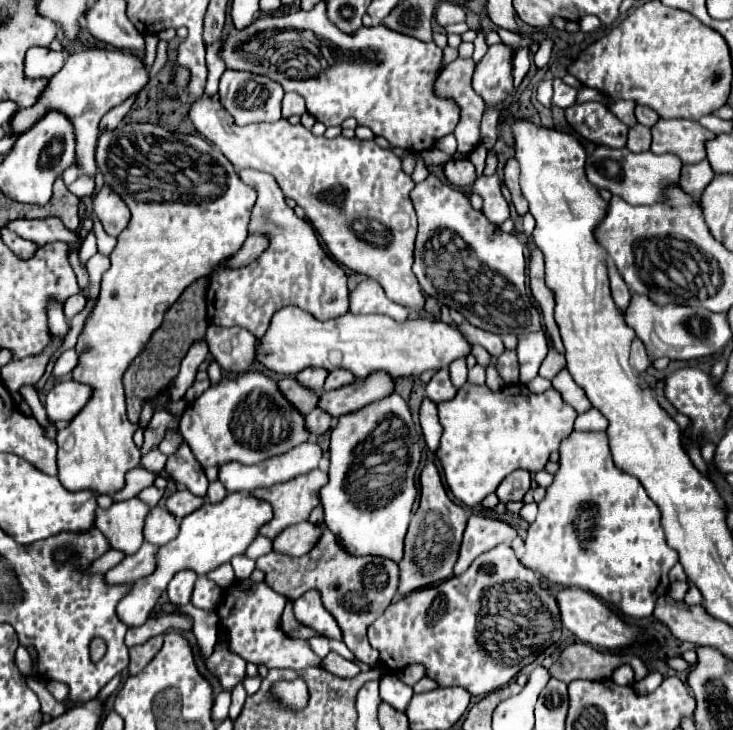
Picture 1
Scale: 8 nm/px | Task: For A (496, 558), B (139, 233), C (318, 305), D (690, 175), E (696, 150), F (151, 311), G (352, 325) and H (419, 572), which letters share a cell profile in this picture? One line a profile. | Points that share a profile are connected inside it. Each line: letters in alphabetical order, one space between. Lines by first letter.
A
B F
C
D
E
G
H

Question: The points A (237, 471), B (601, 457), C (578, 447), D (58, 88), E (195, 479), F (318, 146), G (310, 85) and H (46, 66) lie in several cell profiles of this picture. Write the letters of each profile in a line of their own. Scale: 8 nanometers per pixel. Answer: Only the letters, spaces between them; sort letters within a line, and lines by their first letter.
A
B C
D
E
F
G
H

